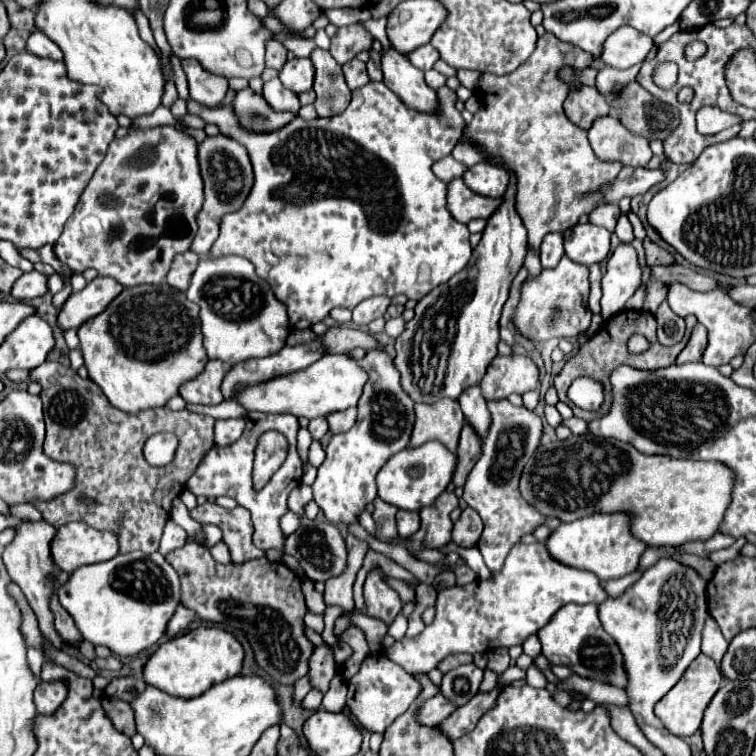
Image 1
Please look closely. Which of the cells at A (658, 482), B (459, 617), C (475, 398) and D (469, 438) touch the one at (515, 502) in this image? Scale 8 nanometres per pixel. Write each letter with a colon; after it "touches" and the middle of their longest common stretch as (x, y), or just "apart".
A: touches (520, 490)
B: touches (506, 558)
C: touches (490, 417)
D: touches (475, 463)

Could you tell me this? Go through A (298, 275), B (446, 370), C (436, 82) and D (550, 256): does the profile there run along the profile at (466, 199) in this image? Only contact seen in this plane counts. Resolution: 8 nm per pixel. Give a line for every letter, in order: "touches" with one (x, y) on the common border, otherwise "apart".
A: touches (448, 208)
B: touches (496, 209)
C: apart
D: apart

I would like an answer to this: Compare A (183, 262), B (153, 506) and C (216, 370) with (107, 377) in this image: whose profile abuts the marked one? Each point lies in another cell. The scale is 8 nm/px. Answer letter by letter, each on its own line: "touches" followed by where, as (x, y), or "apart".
A: touches (175, 289)
B: touches (115, 405)
C: touches (193, 377)

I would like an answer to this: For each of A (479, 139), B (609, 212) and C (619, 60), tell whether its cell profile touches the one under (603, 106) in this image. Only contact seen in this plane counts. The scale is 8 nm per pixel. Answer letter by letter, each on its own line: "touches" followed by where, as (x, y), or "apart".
A: touches (567, 115)
B: apart
C: apart

